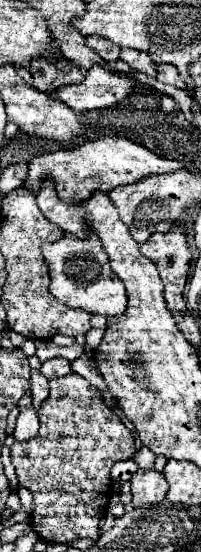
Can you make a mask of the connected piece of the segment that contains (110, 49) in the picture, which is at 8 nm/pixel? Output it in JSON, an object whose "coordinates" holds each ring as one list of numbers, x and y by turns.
{"coordinates":[[86,36,86,46,90,46,106,62,116,62,120,58,120,48,100,36]]}

